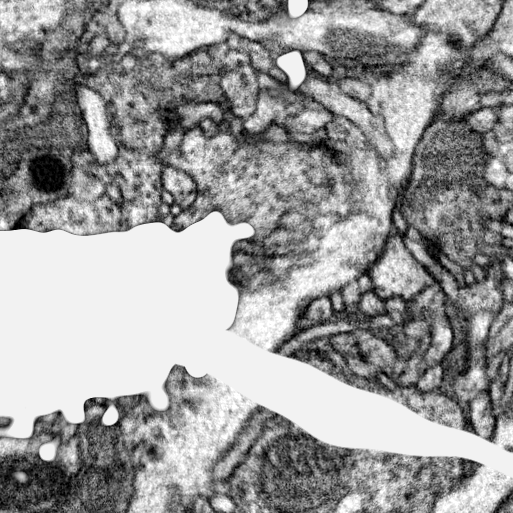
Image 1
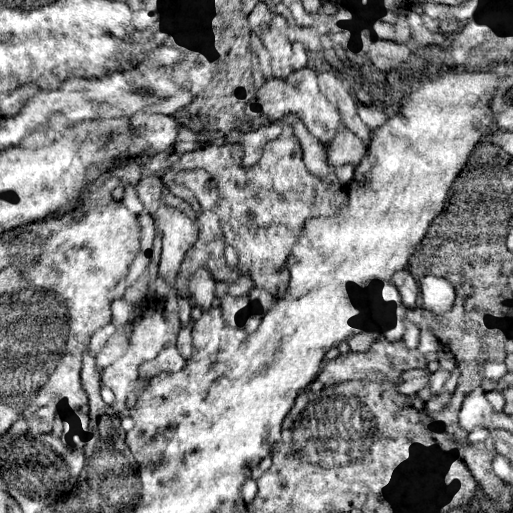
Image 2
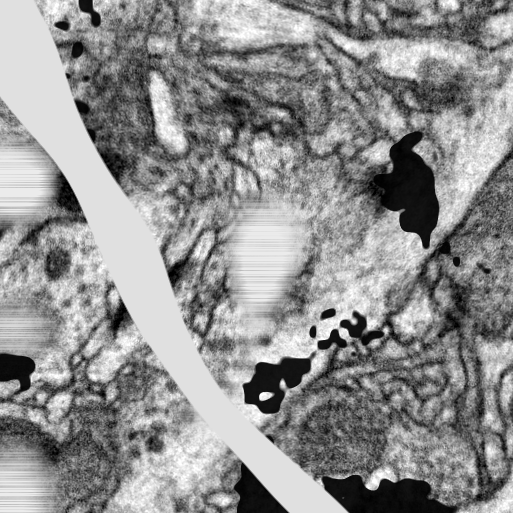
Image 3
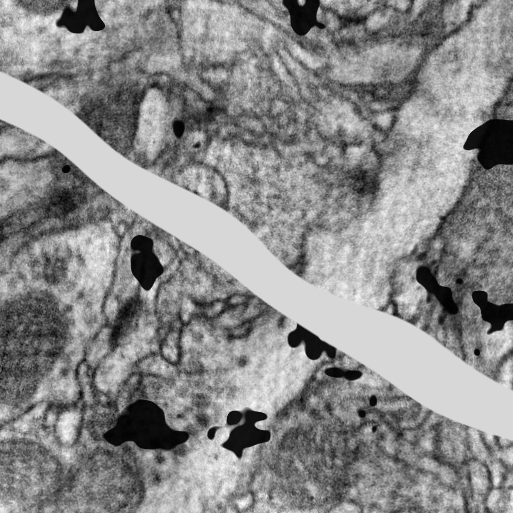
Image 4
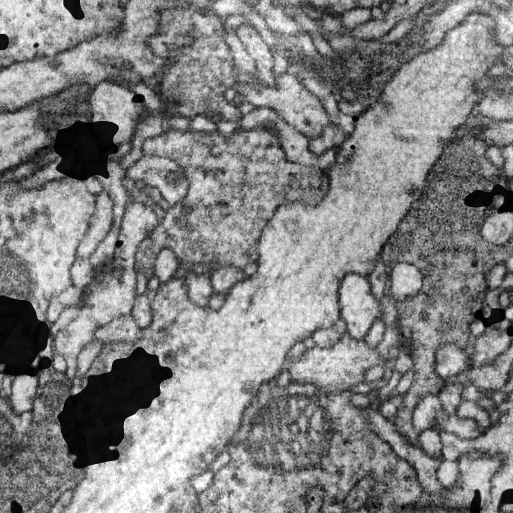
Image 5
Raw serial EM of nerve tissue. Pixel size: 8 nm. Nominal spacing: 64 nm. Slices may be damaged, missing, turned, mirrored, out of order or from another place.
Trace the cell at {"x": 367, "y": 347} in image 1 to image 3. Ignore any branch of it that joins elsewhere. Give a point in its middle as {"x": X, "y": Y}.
{"x": 411, "y": 400}

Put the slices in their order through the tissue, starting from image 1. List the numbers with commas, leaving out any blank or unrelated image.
1, 3, 4, 5, 2

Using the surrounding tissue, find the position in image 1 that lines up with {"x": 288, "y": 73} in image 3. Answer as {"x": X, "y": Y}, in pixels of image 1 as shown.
{"x": 208, "y": 71}

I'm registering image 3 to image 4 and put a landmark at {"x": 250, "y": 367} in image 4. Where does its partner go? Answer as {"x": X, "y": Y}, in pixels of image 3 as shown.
{"x": 271, "y": 348}

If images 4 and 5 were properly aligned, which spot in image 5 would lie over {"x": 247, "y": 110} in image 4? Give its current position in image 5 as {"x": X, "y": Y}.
{"x": 208, "y": 101}

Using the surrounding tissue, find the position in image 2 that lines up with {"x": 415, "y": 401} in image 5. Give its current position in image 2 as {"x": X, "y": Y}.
{"x": 461, "y": 401}

